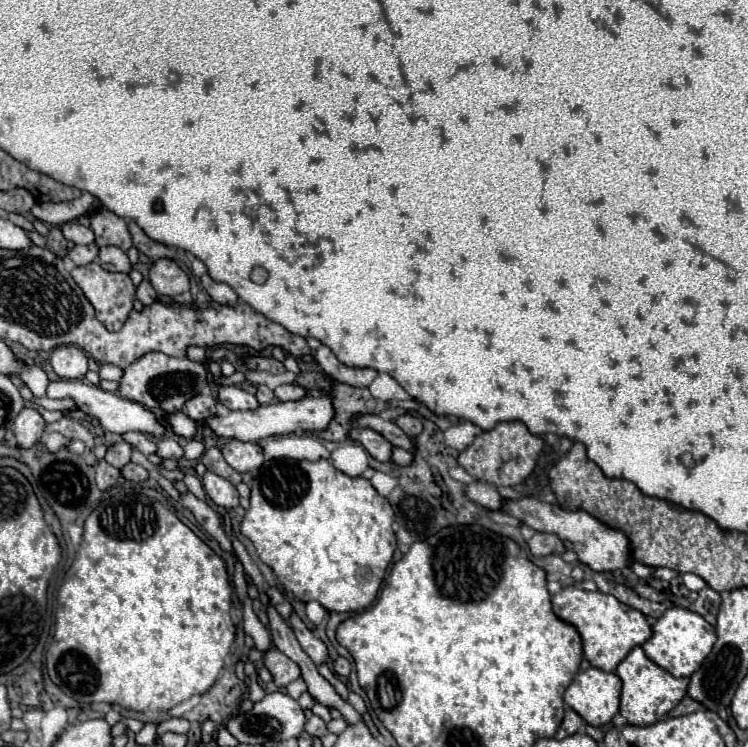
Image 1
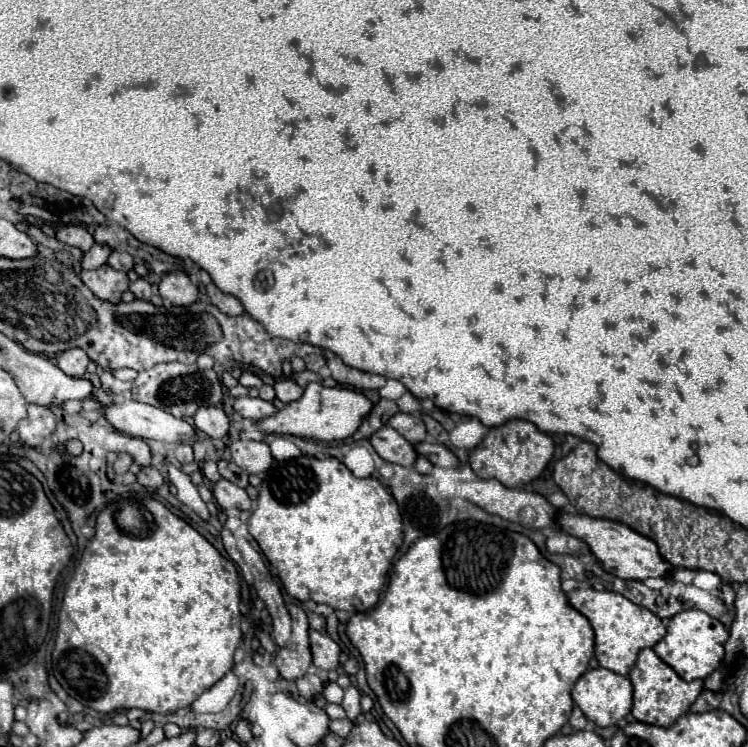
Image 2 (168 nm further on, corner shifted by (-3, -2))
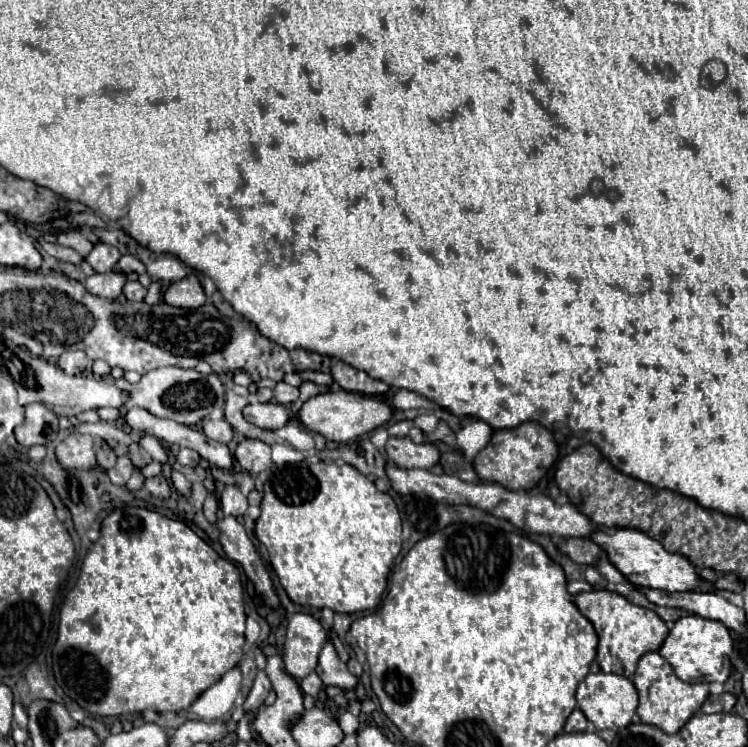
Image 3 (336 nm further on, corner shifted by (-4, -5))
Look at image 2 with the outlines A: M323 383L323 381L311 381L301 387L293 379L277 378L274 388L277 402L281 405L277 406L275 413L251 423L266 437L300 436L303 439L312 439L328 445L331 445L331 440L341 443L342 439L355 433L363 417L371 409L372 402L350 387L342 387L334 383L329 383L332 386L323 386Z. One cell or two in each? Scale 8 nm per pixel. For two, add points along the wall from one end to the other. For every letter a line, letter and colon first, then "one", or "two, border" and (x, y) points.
A: two, border (304, 387), (299, 397), (281, 405)

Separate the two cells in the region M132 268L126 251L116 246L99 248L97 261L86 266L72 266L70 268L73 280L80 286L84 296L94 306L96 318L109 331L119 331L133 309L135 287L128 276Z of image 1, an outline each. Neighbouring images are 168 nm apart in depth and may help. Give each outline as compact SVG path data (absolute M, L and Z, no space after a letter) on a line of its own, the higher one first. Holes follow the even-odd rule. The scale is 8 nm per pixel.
M116 246L99 248L97 261L104 270L109 270L109 272L129 273L133 268L126 255L126 251Z
M98 261L86 266L70 268L73 280L80 286L84 296L94 306L96 318L109 331L119 331L133 309L135 300L135 287L128 273L109 272L100 266Z

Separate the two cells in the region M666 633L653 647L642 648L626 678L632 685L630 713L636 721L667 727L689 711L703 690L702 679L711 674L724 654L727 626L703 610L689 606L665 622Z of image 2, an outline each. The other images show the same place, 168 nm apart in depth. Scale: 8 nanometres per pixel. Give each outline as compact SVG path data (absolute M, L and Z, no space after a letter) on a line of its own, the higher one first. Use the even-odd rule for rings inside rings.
M689 606L665 622L666 633L653 645L655 654L685 681L705 679L711 674L724 654L724 643L728 638L727 626L721 624L703 610Z
M653 647L640 650L626 678L632 685L630 713L636 721L653 726L671 726L680 716L689 711L689 707L703 690L702 679L683 680L675 670L671 669L671 666L667 666L655 654Z

